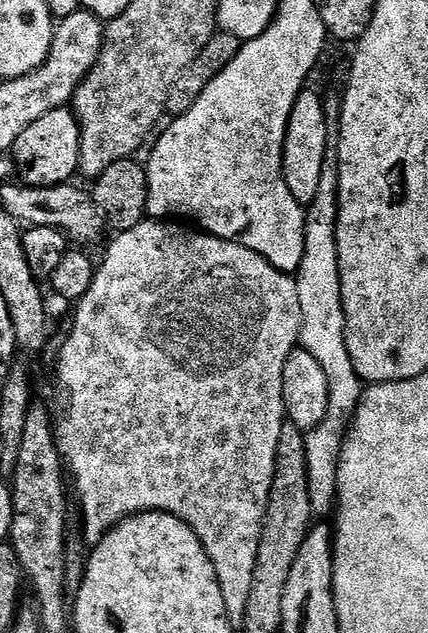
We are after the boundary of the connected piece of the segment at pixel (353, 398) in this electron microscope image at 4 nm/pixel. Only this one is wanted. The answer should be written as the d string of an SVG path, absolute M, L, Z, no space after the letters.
M330 143L325 152L323 175L319 175L319 195L305 209L305 246L303 259L295 274L299 291L299 307L303 311L301 320L300 348L315 355L319 367L327 374L329 402L323 421L305 433L307 449L307 483L311 493L311 511L314 518L325 519L332 514L337 499L337 476L339 455L343 451L349 424L361 401L363 382L353 371L345 338L345 312L341 298L341 276L339 275L339 247L337 246L337 188L339 151Z

